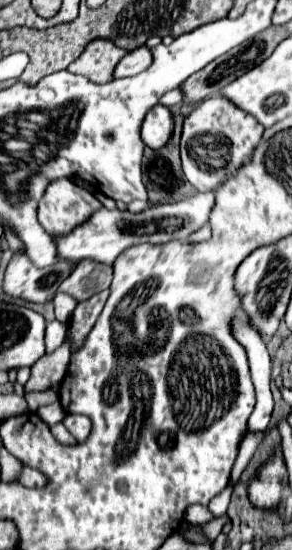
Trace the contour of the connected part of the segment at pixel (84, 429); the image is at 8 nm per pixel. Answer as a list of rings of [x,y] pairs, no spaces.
[[[68,415],[68,417],[64,417],[62,423],[76,437],[78,443],[82,443],[90,433],[90,419],[84,415]]]

